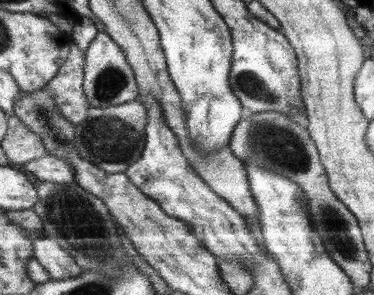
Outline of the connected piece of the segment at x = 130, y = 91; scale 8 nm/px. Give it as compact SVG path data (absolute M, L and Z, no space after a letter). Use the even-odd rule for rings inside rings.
M99 32L84 51L84 94L91 107L104 108L124 104L138 98L138 85L132 67L128 64L123 48L114 42L106 32Z

